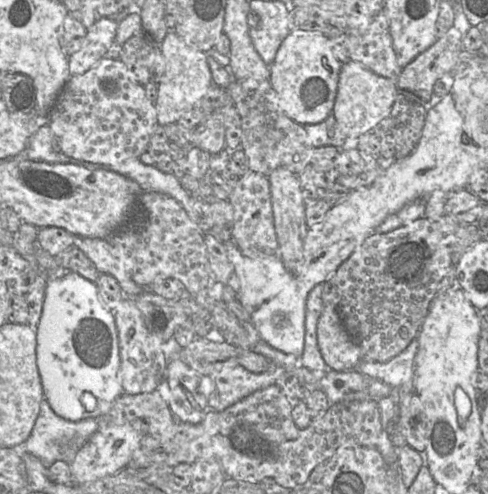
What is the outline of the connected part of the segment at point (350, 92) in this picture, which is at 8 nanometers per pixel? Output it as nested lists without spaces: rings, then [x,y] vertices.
[[[349,60],[342,64],[339,73],[332,114],[342,133],[349,140],[356,140],[390,115],[398,94],[399,90],[395,81],[379,76],[357,61]]]

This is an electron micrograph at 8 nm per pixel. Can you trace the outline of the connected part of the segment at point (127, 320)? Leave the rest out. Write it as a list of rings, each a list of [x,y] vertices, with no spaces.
[[[132,298],[120,301],[114,310],[120,347],[120,383],[123,393],[141,394],[160,387],[168,363],[167,343],[151,334],[143,323],[143,315]]]

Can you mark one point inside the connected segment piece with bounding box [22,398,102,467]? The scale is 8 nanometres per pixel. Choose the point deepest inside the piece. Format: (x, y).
(53, 438)

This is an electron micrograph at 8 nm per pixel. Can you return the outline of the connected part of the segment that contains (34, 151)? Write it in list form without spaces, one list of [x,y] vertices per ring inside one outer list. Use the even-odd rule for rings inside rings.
[[[47,123],[36,129],[29,140],[27,148],[21,155],[23,158],[31,161],[69,163],[83,166],[88,169],[102,167],[99,164],[77,160],[64,154],[59,148],[54,134]]]

